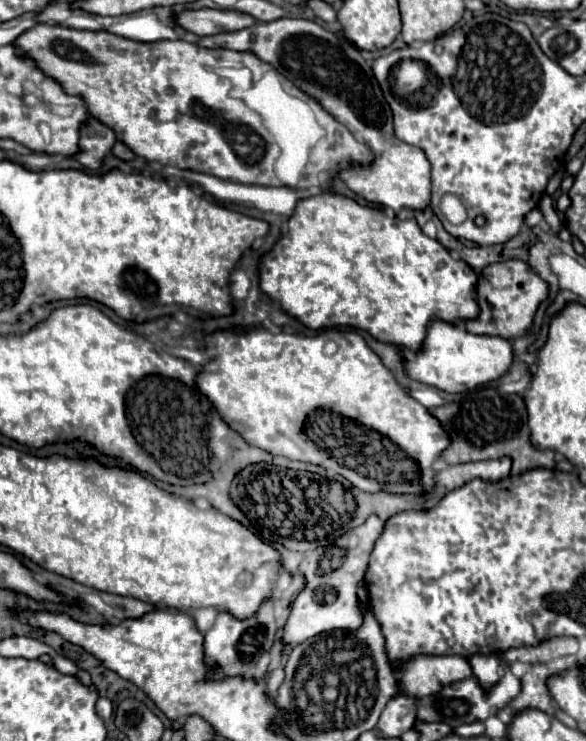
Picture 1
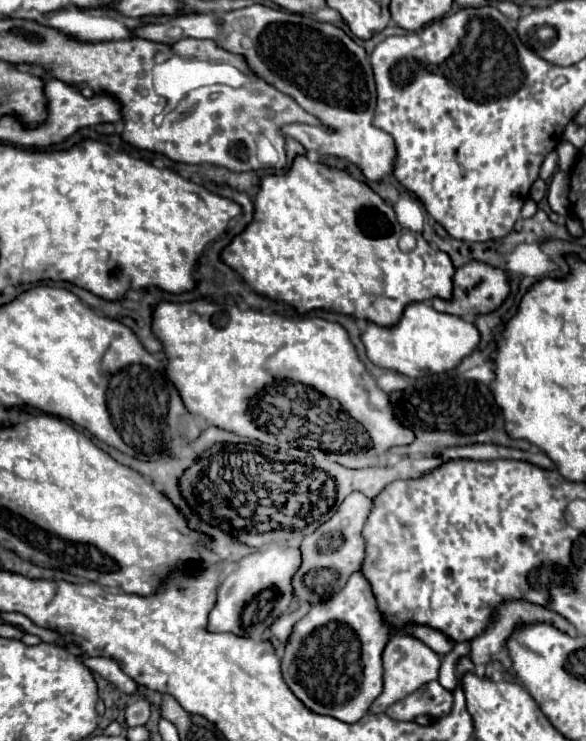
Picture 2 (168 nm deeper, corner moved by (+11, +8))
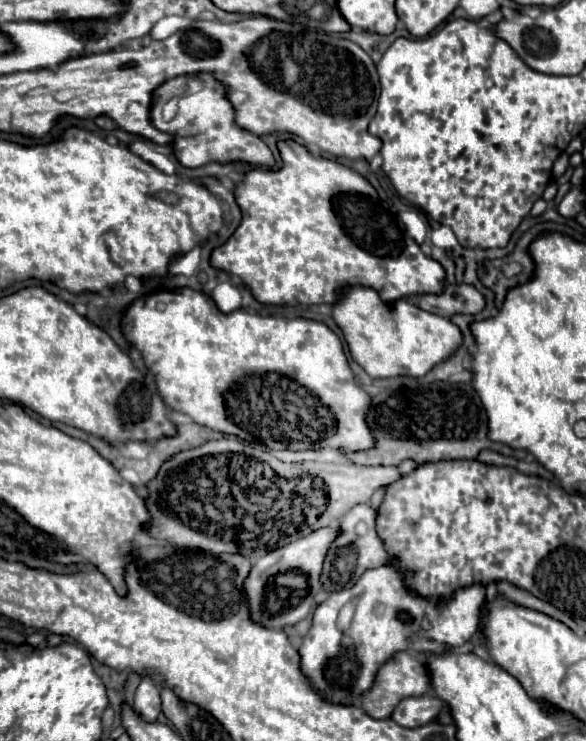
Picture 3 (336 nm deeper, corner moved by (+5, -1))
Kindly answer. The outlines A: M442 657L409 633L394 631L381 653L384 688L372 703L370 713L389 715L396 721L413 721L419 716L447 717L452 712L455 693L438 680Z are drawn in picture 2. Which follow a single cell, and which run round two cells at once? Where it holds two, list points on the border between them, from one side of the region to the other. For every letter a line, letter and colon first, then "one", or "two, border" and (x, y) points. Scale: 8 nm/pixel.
A: two, border (436, 680), (429, 680), (416, 690), (396, 700), (385, 712)

